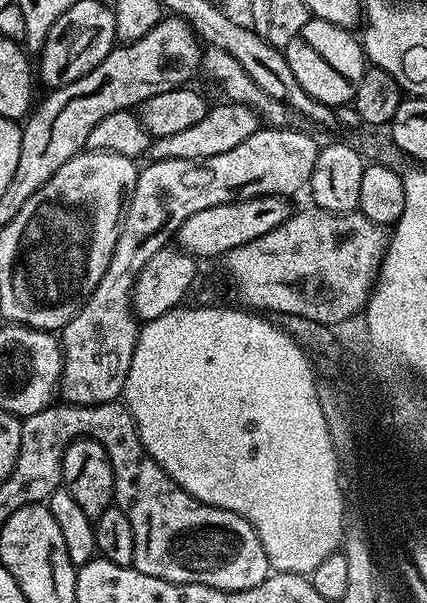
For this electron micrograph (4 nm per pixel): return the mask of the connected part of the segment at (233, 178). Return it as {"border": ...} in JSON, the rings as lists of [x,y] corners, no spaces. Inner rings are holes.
{"border":[[[262,127],[258,132],[244,139],[232,151],[224,151],[220,155],[212,155],[203,161],[188,159],[151,160],[147,169],[143,168],[136,179],[136,187],[130,196],[130,204],[122,219],[122,230],[116,239],[116,251],[112,251],[112,263],[108,263],[108,271],[104,271],[104,279],[96,283],[96,291],[80,307],[80,311],[60,330],[60,344],[64,354],[62,362],[62,380],[60,397],[68,405],[99,405],[109,401],[117,401],[125,394],[128,367],[132,367],[132,355],[136,351],[136,343],[140,332],[139,322],[130,307],[130,296],[134,290],[140,271],[156,255],[156,251],[167,248],[166,241],[177,234],[179,227],[188,219],[188,215],[196,215],[196,211],[204,211],[204,207],[216,207],[220,203],[243,201],[264,195],[291,195],[297,189],[305,190],[310,184],[310,176],[316,167],[316,159],[320,148],[306,133],[297,127],[271,128]]]}

